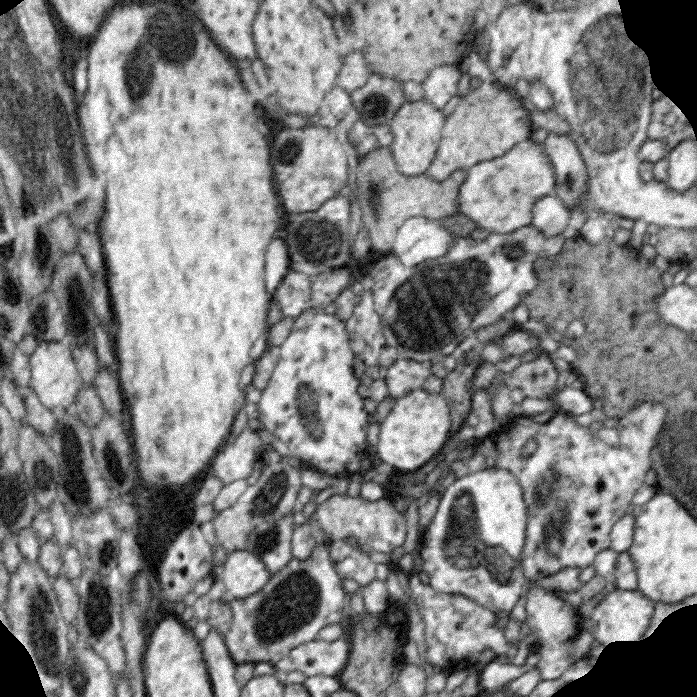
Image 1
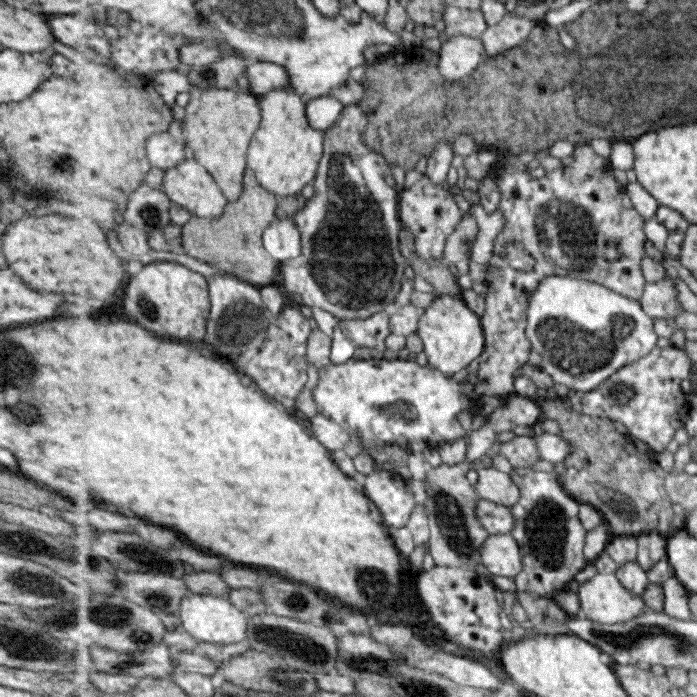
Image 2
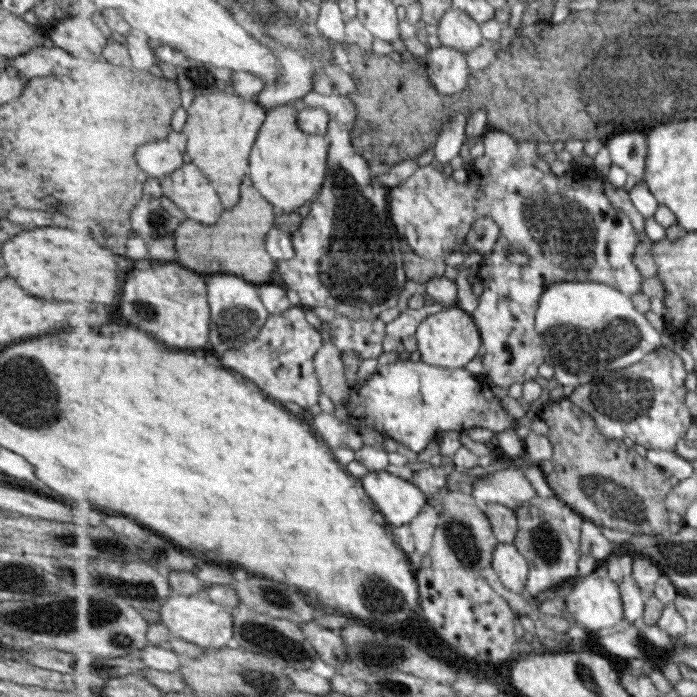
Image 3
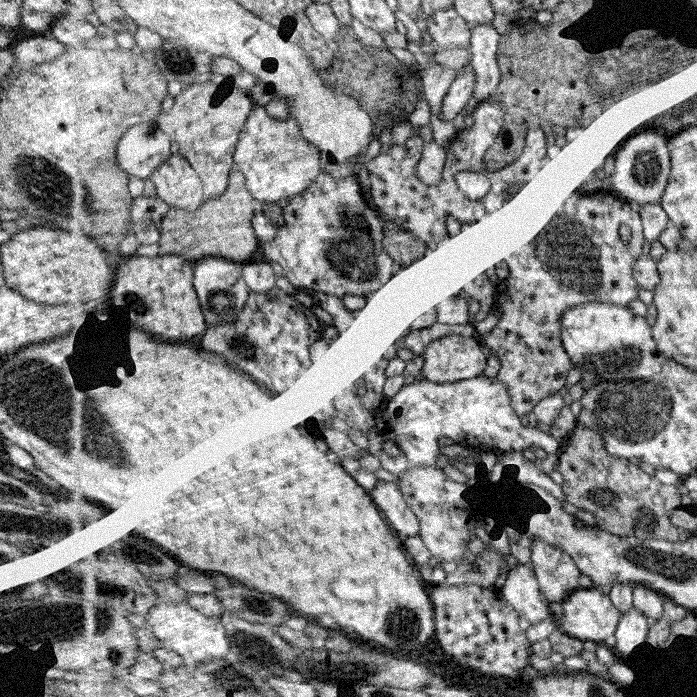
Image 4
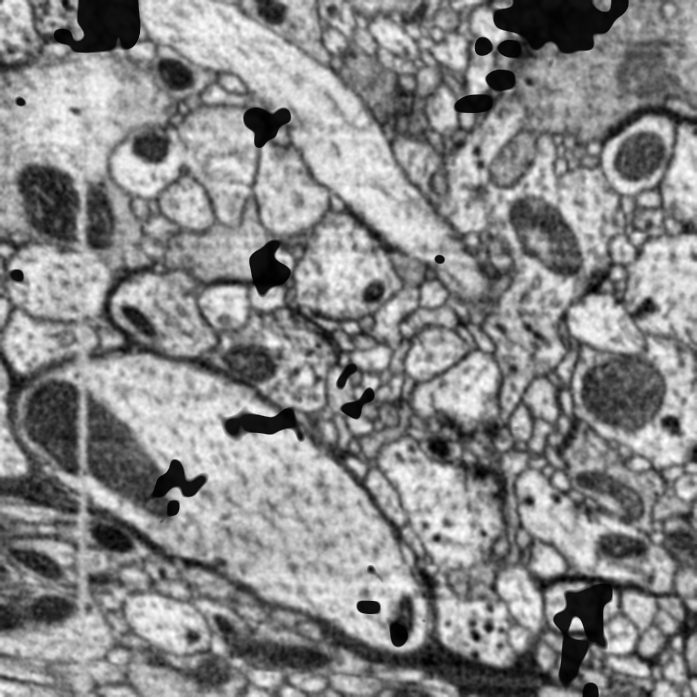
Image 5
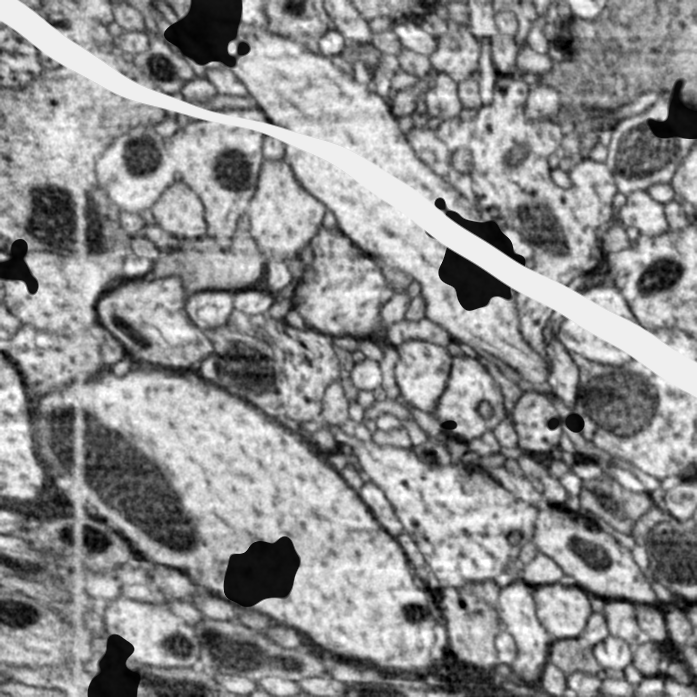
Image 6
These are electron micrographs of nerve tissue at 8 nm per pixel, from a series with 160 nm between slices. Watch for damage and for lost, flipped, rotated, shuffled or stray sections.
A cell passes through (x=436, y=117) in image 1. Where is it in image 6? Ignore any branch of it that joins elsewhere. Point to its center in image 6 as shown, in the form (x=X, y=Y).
(x=180, y=211)

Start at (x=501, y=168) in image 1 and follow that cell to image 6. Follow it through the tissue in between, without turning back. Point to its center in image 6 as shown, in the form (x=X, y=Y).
(x=284, y=218)

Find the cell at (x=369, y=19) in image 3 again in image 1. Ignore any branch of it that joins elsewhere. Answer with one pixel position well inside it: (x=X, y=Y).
(x=685, y=164)

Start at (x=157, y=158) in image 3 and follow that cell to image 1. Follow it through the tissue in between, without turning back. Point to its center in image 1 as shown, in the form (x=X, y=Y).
(x=441, y=87)

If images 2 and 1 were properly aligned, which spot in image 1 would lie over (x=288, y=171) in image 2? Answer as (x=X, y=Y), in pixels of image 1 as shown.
(x=473, y=209)

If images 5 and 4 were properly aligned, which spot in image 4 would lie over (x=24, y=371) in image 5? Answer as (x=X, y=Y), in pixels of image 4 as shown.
(x=19, y=364)

